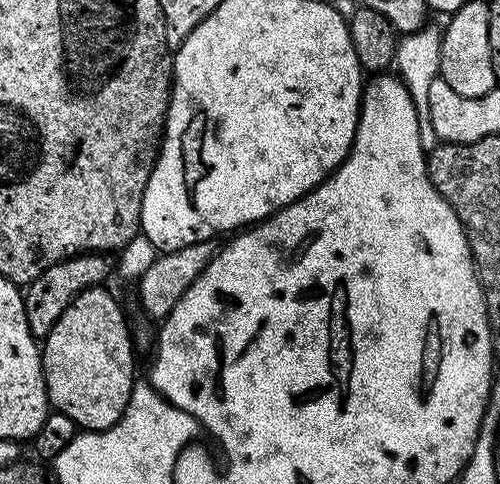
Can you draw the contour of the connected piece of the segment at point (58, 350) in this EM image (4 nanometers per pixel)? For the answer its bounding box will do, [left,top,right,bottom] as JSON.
[42,287,138,433]

